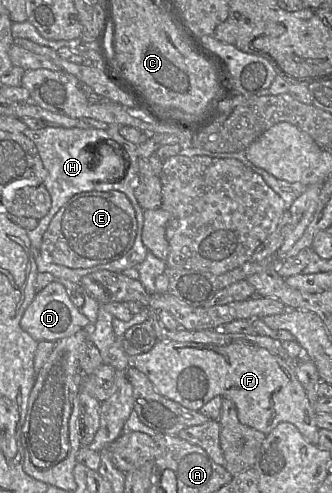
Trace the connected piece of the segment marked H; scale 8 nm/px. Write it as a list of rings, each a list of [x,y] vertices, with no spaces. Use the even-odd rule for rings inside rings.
[[[73,118],[73,119],[83,119],[83,122],[86,123],[87,125],[85,125],[82,128],[44,127],[43,129],[40,129],[40,130],[31,130],[27,128],[23,133],[27,138],[29,138],[35,144],[38,150],[43,166],[47,171],[47,177],[45,178],[43,185],[45,186],[45,188],[47,189],[51,197],[51,208],[47,213],[47,215],[39,220],[38,225],[34,230],[26,231],[26,232],[28,234],[29,240],[32,245],[32,253],[34,255],[37,271],[39,273],[51,273],[55,277],[55,279],[66,279],[71,281],[74,284],[80,285],[81,279],[84,276],[93,272],[107,270],[110,272],[122,273],[126,269],[135,267],[136,265],[144,261],[147,255],[148,249],[145,247],[142,241],[142,231],[144,226],[143,209],[138,204],[138,201],[134,194],[134,190],[139,184],[139,172],[138,172],[139,156],[137,154],[138,145],[135,145],[127,141],[126,139],[124,139],[119,133],[120,126],[118,125],[108,125],[101,121],[90,119],[90,118]],[[101,142],[110,144],[110,147],[112,147],[113,149],[116,149],[116,151],[118,150],[117,152],[118,157],[122,158],[122,155],[123,155],[124,156],[123,158],[126,159],[125,166],[122,167],[121,172],[118,171],[118,169],[114,170],[108,175],[107,178],[105,178],[105,175],[99,174],[98,172],[97,155],[98,155],[98,148],[99,148],[98,145]],[[92,191],[95,191],[95,192],[119,191],[124,193],[128,197],[129,201],[131,202],[134,208],[135,216],[137,220],[137,234],[136,234],[136,239],[132,248],[128,251],[128,253],[125,256],[123,256],[118,260],[112,261],[107,264],[96,265],[93,267],[83,268],[83,269],[71,269],[62,265],[56,265],[53,263],[45,262],[40,255],[39,249],[42,242],[42,237],[46,232],[51,220],[56,215],[56,213],[61,209],[61,207],[65,205],[73,196],[83,192],[92,192]]]

